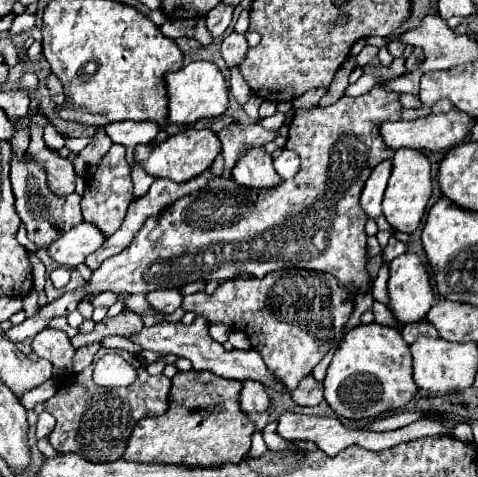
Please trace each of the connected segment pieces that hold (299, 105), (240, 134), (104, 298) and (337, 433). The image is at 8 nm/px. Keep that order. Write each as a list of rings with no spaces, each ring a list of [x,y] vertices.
[[[315,88],[306,92],[301,97],[292,101],[293,107],[297,109],[309,109],[312,107],[316,107],[319,104],[320,99],[327,92],[327,88]]]
[[[234,124],[218,132],[218,138],[222,142],[222,154],[226,160],[224,176],[230,176],[232,164],[236,164],[236,158],[244,150],[248,150],[250,146],[268,144],[276,136],[278,136],[278,130],[266,130],[262,124]]]
[[[102,292],[102,294],[98,294],[98,296],[92,300],[92,305],[94,308],[110,308],[116,300],[118,300],[118,296],[116,296],[116,294],[112,294],[112,292]]]
[[[284,412],[278,420],[278,434],[284,440],[310,440],[314,442],[324,454],[328,456],[336,456],[338,452],[346,450],[348,446],[360,446],[366,450],[384,450],[390,446],[396,446],[400,442],[408,442],[408,440],[416,440],[416,438],[424,438],[424,436],[436,436],[436,434],[448,434],[446,428],[440,426],[440,422],[432,422],[432,420],[420,420],[414,422],[410,426],[398,428],[394,432],[370,432],[370,430],[352,430],[346,428],[344,424],[340,424],[340,420],[336,418],[326,418],[326,416],[306,416],[306,414],[294,414],[294,412]]]

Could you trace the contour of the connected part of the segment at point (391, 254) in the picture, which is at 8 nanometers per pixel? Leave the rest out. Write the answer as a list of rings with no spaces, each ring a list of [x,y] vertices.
[[[390,236],[390,242],[388,242],[388,246],[384,248],[384,254],[382,254],[382,260],[384,262],[392,262],[396,256],[400,256],[400,254],[404,254],[406,252],[406,246],[402,244],[402,242],[398,242],[394,236]]]

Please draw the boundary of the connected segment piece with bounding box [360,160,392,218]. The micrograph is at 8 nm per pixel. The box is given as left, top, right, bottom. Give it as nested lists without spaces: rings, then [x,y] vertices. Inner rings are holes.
[[[384,160],[372,170],[370,178],[366,180],[366,186],[360,196],[360,204],[370,218],[376,218],[382,214],[380,204],[382,204],[382,196],[384,196],[390,172],[392,172],[392,160]]]

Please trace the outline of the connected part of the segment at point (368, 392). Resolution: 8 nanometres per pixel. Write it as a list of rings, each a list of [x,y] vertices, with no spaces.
[[[360,324],[346,332],[344,342],[332,356],[328,374],[324,380],[324,398],[330,408],[350,420],[366,420],[388,410],[406,406],[418,386],[412,380],[412,356],[410,348],[400,336],[398,328],[382,324]]]

